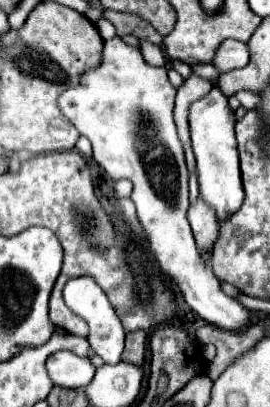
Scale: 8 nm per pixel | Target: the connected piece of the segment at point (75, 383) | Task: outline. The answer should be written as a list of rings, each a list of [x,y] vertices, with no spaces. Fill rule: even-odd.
[[[56,351],[54,355],[50,355],[46,361],[46,369],[54,385],[66,389],[86,387],[94,377],[94,365],[90,363],[90,359],[80,357],[72,351]]]

